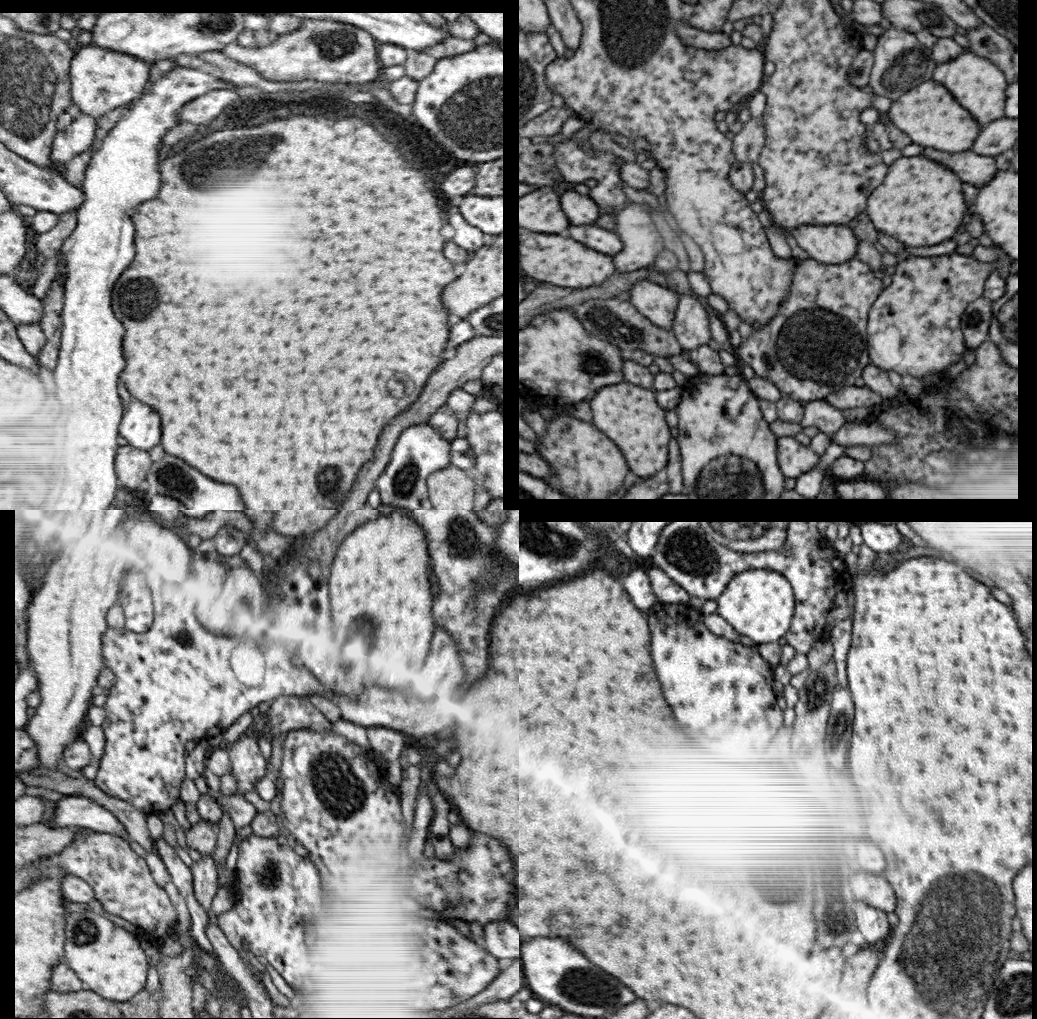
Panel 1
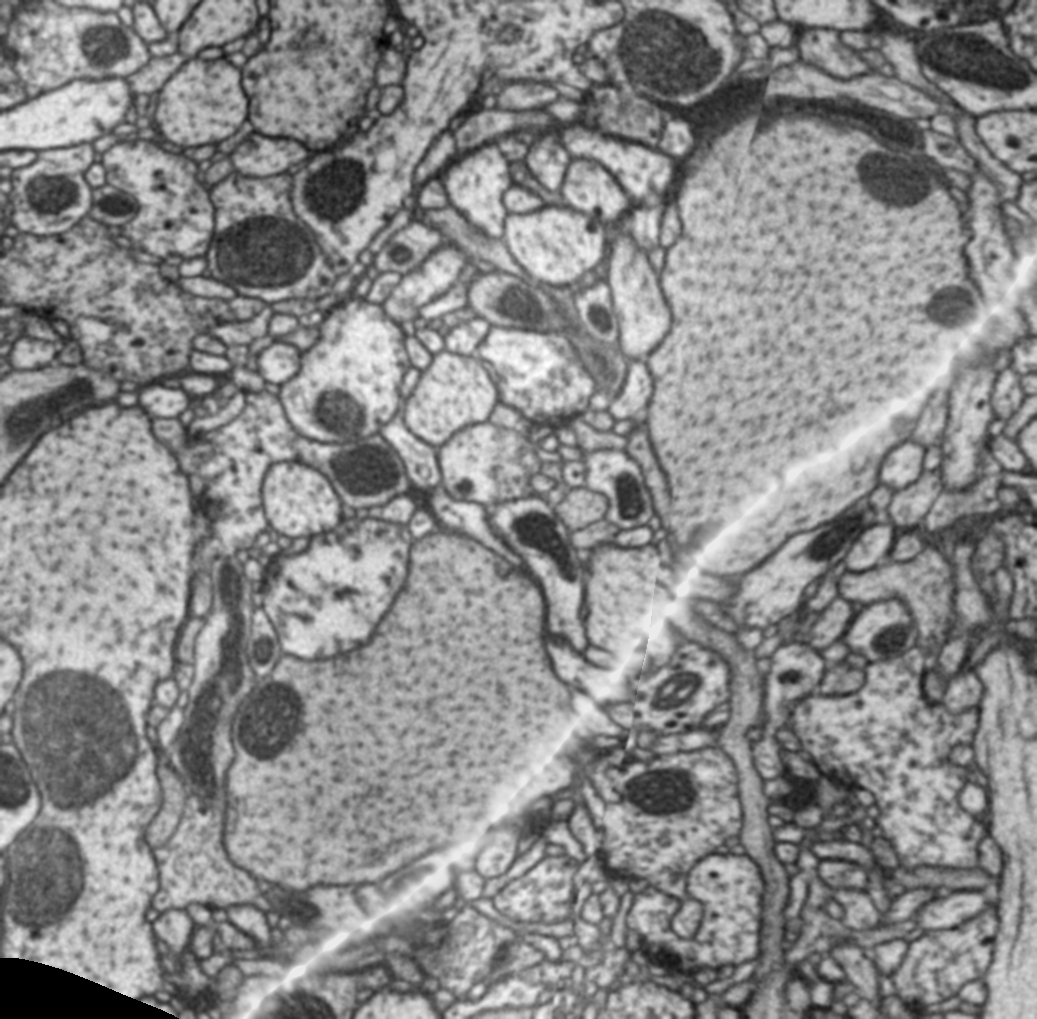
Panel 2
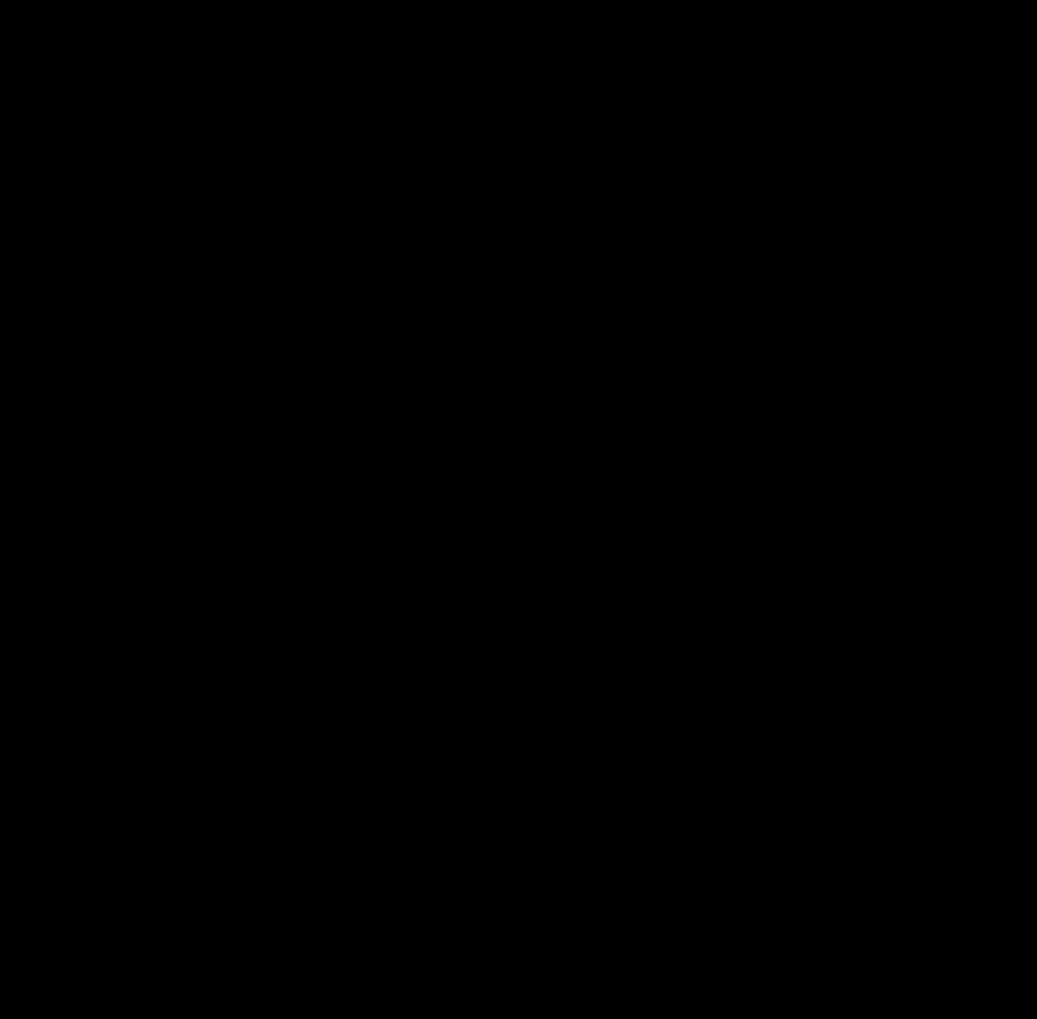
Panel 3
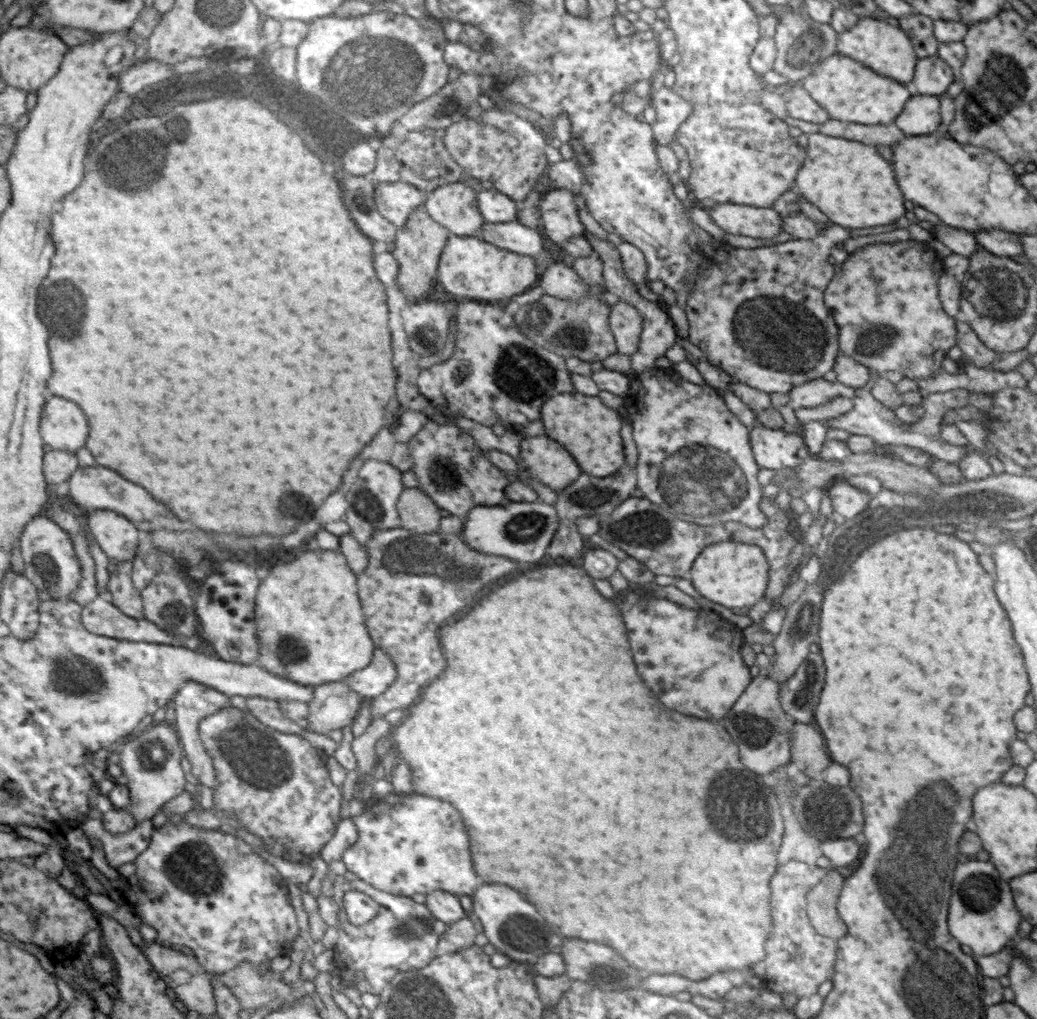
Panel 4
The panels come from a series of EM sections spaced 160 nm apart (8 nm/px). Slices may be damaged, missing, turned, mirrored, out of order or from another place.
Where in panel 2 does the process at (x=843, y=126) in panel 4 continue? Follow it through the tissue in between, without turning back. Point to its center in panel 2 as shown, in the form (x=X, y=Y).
(x=151, y=79)

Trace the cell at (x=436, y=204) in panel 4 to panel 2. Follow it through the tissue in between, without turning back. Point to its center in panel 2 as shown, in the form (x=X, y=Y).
(x=587, y=187)

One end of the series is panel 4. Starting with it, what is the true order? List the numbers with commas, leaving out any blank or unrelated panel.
4, 1, 2

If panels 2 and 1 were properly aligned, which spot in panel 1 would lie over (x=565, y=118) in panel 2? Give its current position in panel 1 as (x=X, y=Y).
(x=569, y=176)

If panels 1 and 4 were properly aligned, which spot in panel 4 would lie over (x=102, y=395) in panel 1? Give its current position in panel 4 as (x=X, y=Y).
(x=27, y=401)

